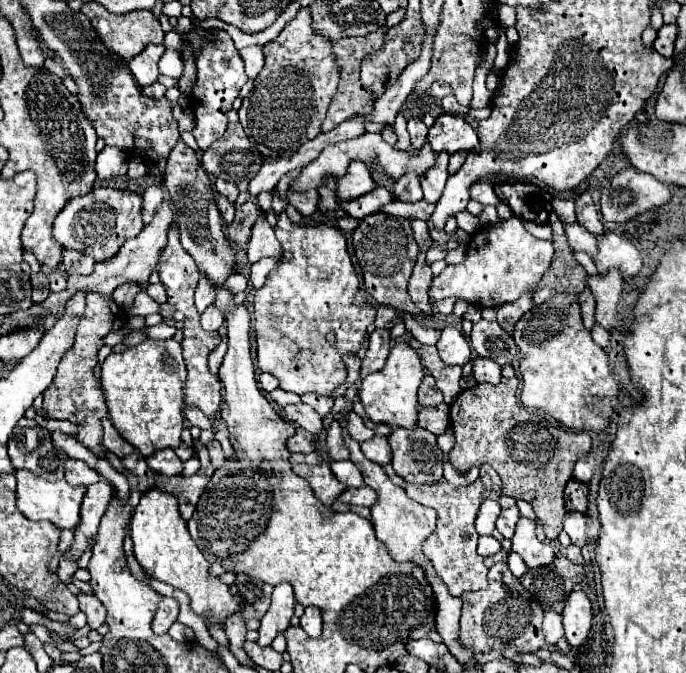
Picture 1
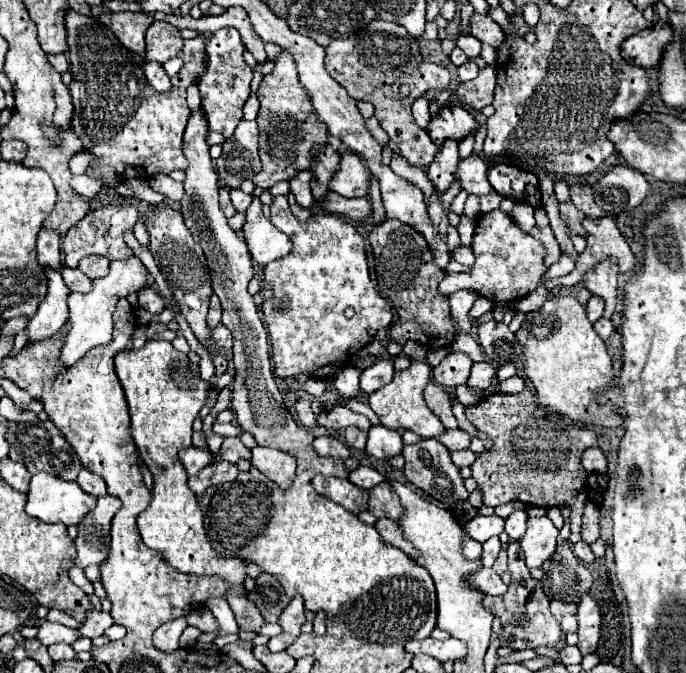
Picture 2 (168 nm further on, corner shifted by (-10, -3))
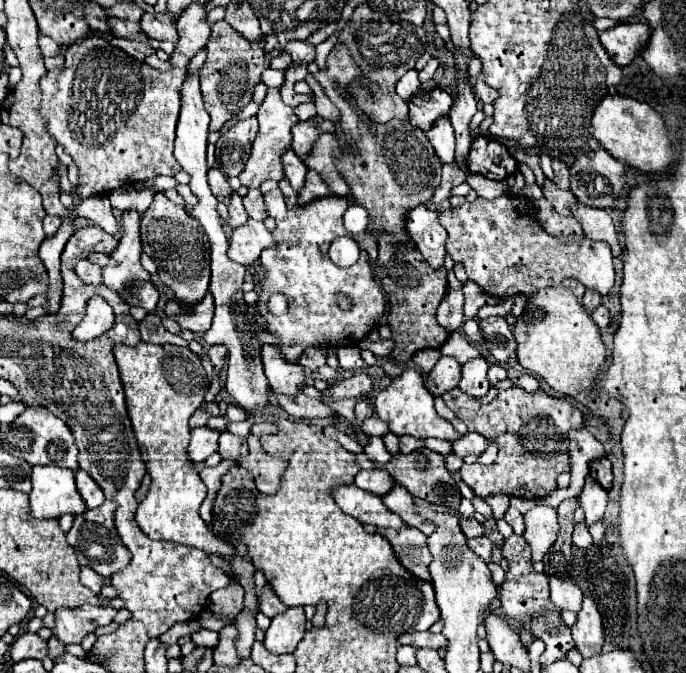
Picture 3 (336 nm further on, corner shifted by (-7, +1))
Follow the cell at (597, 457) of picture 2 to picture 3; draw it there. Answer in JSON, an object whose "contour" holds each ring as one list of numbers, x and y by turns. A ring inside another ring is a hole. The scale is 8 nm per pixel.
{"contour":[[587,428,569,430,567,436,571,454,571,484,567,489,556,489,548,496,537,499,537,504,556,509,563,500,579,496,585,483,585,476,589,474,589,462,605,456,601,442]]}

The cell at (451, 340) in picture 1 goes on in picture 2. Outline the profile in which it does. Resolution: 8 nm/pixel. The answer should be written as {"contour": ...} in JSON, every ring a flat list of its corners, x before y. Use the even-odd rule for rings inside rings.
{"contour":[[450,352,436,368,432,368,432,376,434,376,434,380,440,386,444,386,444,388,456,388,458,384,466,384,468,382,470,368,472,368,472,358,466,352]]}

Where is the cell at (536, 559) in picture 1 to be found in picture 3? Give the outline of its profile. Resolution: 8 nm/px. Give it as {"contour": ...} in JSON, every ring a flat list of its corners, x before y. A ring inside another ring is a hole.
{"contour":[[533,506,529,512,523,514,525,518,525,540,531,546,533,562,541,560,545,552,553,546,559,524,557,524,557,512,547,506]]}

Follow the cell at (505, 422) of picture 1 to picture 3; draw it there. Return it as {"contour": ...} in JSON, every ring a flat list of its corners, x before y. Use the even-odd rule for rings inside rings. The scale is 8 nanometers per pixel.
{"contour":[[453,388,443,396,445,404,459,420,497,444,497,460,491,466,463,466,461,478,477,496,507,494,519,498,543,498,557,488,557,476,571,470,567,432,583,426,581,412,567,400,551,398,543,390,525,392,521,388,501,390,497,398,483,406]]}

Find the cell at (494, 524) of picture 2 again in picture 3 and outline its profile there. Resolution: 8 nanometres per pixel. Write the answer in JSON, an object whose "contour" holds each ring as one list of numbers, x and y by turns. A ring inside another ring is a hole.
{"contour":[[461,518,461,530,467,538,483,536,483,524,479,524,475,518]]}

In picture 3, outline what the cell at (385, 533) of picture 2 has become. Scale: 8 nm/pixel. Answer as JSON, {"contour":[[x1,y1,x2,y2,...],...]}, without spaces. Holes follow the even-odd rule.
{"contour":[[379,528,381,536,385,536,397,556,397,560,419,580,431,582,431,574,427,570,429,562,433,560,427,548,427,536,417,528]]}

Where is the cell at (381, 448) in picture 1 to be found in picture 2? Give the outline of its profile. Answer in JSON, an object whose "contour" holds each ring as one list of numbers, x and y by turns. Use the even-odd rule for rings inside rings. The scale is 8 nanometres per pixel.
{"contour":[[372,426,368,432,366,452,374,458,390,460,402,452,402,438,396,430,388,430,386,426]]}

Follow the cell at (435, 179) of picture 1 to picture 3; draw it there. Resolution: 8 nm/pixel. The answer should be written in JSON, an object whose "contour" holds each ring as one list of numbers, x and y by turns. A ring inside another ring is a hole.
{"contour":[[449,116,437,118,433,128,427,130,427,138,433,144,437,156,445,164,453,162,453,156,455,156,455,134,453,134,453,126,449,124]]}

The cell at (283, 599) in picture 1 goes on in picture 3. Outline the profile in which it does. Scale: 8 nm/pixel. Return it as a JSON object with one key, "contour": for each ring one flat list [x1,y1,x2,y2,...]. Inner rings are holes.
{"contour":[[303,606,287,608,287,612,275,616,265,632,265,648,271,654,291,654,305,636,305,612]]}

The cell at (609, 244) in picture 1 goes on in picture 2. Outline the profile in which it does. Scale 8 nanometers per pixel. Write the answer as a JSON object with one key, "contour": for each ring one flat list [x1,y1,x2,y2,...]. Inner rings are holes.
{"contour":[[602,218,602,220,584,220,584,228,588,232,588,246,582,254,578,254,578,262,576,268,564,276,564,278,556,278,556,280,548,280,546,288,548,292,554,286,574,286,576,282,582,280,584,272,590,268,596,268,602,260,614,256,618,258,620,264,620,272,630,272,638,266,638,260,634,256,634,252,630,250,628,242,624,240,624,236,620,234,618,226,614,224,612,218]]}

